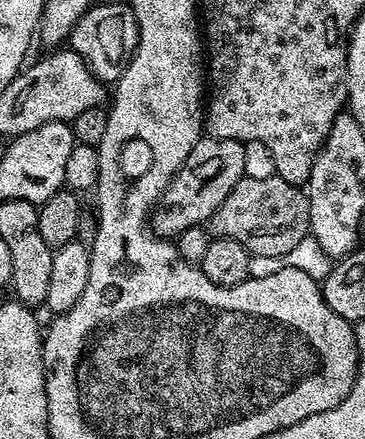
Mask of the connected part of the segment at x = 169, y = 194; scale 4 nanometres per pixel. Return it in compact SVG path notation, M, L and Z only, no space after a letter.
M201 137L194 145L190 157L186 157L186 161L177 169L175 177L168 183L162 202L151 212L151 226L161 237L175 237L186 229L207 224L218 205L226 201L234 185L242 178L245 178L244 143L236 137Z

